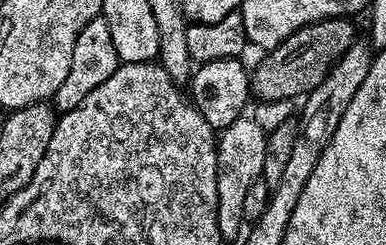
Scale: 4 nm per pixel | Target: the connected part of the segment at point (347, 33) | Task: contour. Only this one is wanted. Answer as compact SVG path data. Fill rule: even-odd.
M350 17L322 18L308 26L301 27L293 36L285 39L280 46L273 47L262 55L259 67L253 70L253 94L256 99L272 102L289 98L302 99L310 94L328 72L335 67L339 57L357 40L355 26Z

